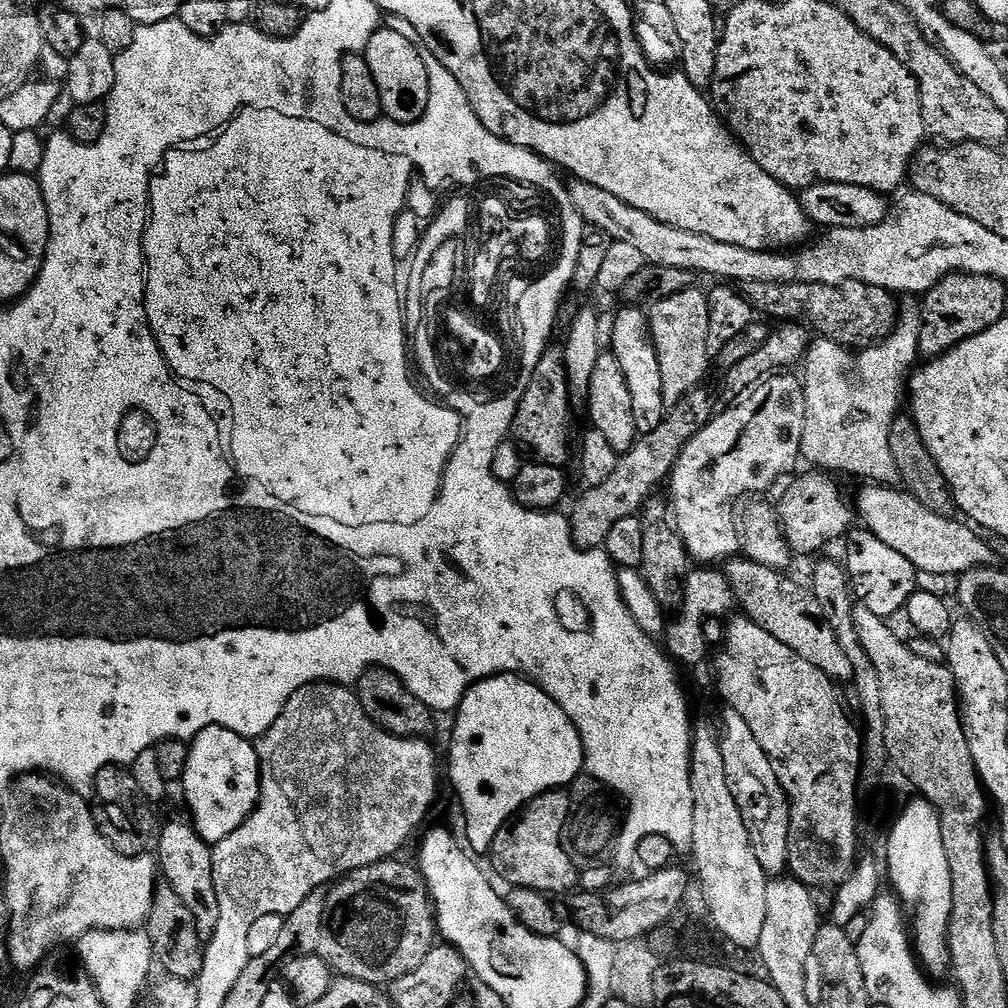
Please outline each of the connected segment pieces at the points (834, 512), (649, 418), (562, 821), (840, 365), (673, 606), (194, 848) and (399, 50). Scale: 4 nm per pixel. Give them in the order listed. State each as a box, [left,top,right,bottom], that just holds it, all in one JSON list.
[[778,470,854,556],[610,306,666,433],[492,790,581,894],[800,303,920,486],[639,494,690,614],[158,819,218,941],[366,26,430,125]]

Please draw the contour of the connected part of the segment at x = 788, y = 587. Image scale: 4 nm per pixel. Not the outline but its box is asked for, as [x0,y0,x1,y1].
[726,558,851,682]

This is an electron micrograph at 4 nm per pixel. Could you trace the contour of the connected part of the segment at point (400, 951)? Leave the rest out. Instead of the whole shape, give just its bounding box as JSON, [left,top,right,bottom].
[315,858,437,986]

